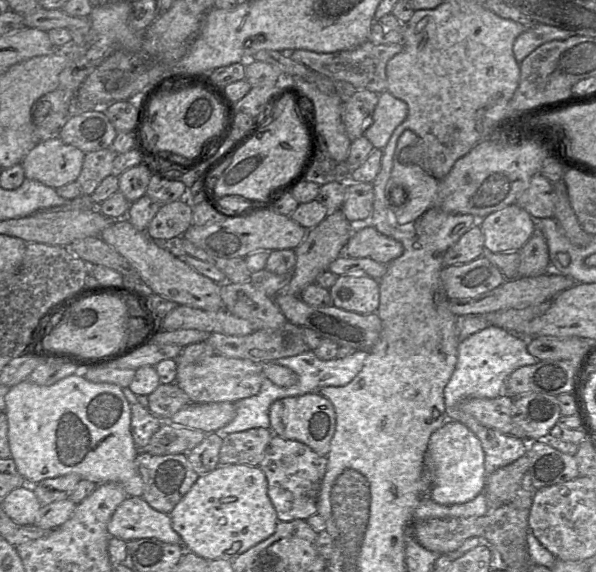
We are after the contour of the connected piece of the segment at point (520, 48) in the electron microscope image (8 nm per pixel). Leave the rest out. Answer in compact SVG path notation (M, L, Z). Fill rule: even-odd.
M531 24L514 41L513 52L516 61L520 64L531 52L540 45L553 41L564 40L574 36L571 31L559 29L545 24Z

